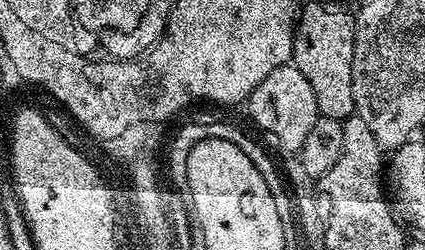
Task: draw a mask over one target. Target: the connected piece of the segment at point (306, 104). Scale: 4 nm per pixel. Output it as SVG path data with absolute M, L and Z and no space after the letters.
M293 63L276 67L276 71L272 71L272 75L268 75L268 79L264 79L264 83L260 83L256 91L252 91L244 109L250 112L251 119L264 132L271 133L278 140L278 145L284 152L294 155L301 154L304 139L308 131L312 131L312 123L316 123L316 119L320 116L316 107L316 95L308 79L300 75L300 71Z

